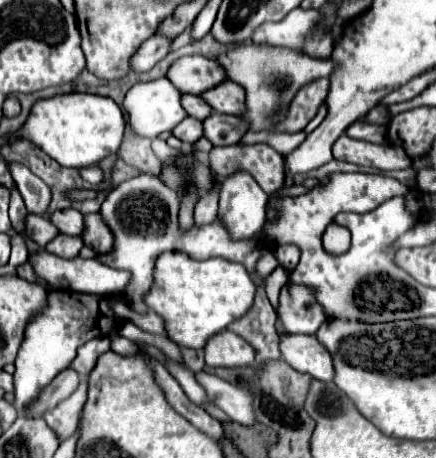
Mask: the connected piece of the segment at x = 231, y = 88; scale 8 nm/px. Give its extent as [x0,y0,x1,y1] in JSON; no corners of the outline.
[201,82,247,116]

